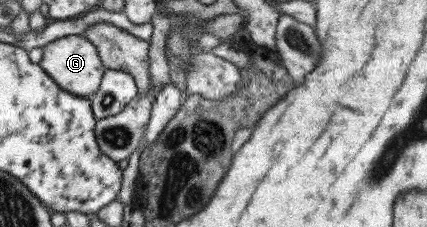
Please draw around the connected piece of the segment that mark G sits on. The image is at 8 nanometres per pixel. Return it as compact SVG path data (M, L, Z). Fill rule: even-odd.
M82 35L62 36L45 44L38 65L61 90L77 97L93 95L104 73L96 48Z

